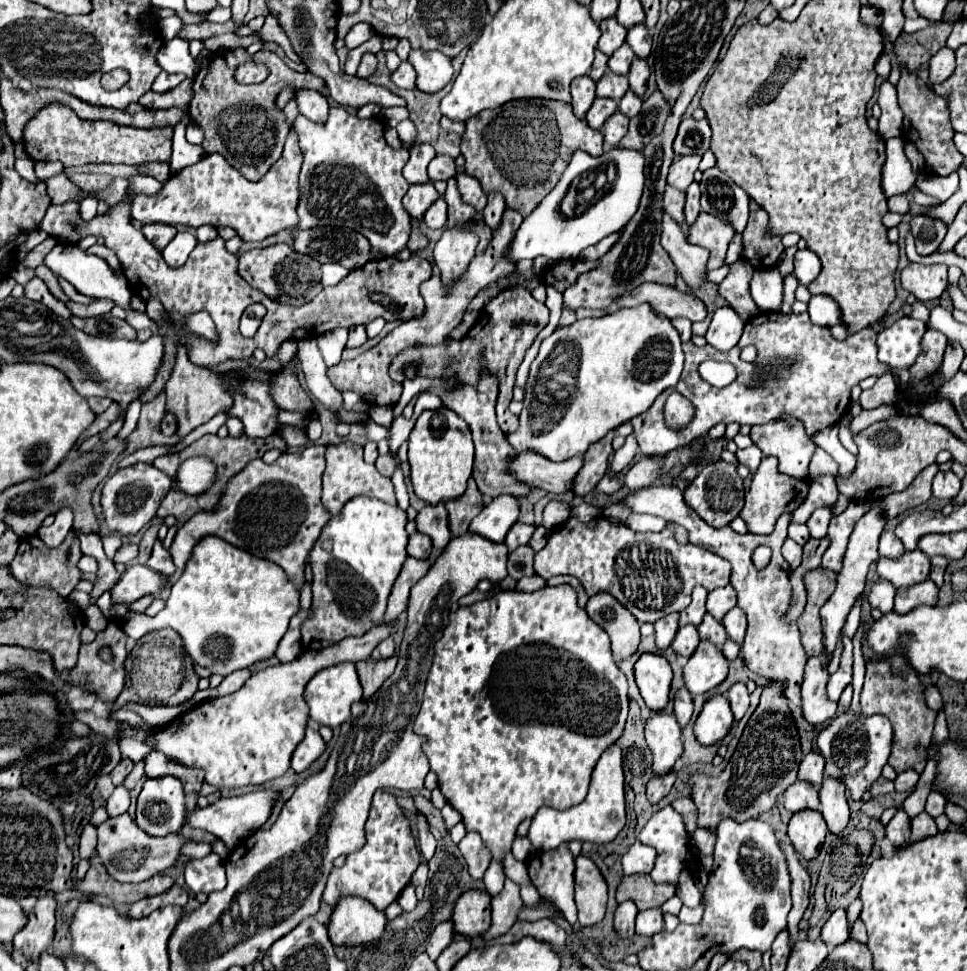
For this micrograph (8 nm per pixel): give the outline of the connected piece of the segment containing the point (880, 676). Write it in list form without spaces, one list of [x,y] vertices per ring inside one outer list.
[[[877,660],[877,662],[867,664],[865,684],[861,690],[861,708],[865,716],[883,714],[893,724],[895,740],[893,740],[889,766],[893,766],[897,772],[913,768],[915,772],[921,774],[927,762],[925,756],[927,756],[927,748],[931,742],[937,714],[925,704],[923,684],[919,682],[919,678],[913,676],[913,672],[907,672],[905,678],[903,676],[899,678],[897,672],[891,672],[891,666],[893,666],[893,660]]]

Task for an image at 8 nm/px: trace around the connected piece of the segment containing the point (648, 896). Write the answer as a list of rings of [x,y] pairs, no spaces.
[[[633,874],[625,876],[617,886],[617,902],[633,900],[639,910],[657,908],[665,900],[675,896],[675,888],[671,884],[655,884],[649,874]]]

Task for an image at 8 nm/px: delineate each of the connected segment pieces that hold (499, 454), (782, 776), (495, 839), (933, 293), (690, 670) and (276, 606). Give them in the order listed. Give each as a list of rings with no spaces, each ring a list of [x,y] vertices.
[[[487,368],[481,370],[481,378],[477,380],[475,386],[463,384],[459,378],[455,376],[447,376],[447,380],[453,380],[455,386],[453,388],[431,388],[433,392],[437,392],[443,400],[443,408],[449,408],[453,412],[457,412],[471,428],[473,432],[473,442],[475,442],[475,464],[473,464],[473,480],[477,482],[477,488],[481,494],[489,496],[489,498],[497,498],[501,494],[509,494],[515,498],[523,498],[531,492],[531,486],[525,482],[519,482],[517,478],[511,476],[509,472],[509,460],[513,460],[517,454],[511,448],[511,444],[507,442],[505,434],[501,432],[501,428],[497,426],[495,420],[495,400],[499,394],[499,380],[493,372],[489,372]]]
[[[767,684],[761,694],[761,702],[749,718],[725,770],[719,776],[705,776],[699,772],[693,772],[689,776],[691,800],[699,810],[697,826],[715,830],[717,824],[725,818],[745,822],[757,818],[761,812],[771,810],[777,798],[797,780],[797,768],[801,758],[803,752],[799,744],[799,734],[791,720],[787,700],[777,684]]]
[[[567,584],[555,586],[555,588],[545,586],[537,592],[499,590],[495,596],[475,602],[467,608],[459,608],[457,612],[451,614],[449,626],[445,628],[441,640],[435,644],[433,666],[425,682],[423,704],[415,718],[413,732],[427,738],[423,742],[423,752],[429,758],[429,768],[437,774],[439,790],[443,792],[447,802],[461,812],[467,832],[481,834],[481,838],[485,840],[485,844],[489,844],[489,850],[493,852],[493,860],[503,862],[503,854],[511,850],[511,844],[517,836],[517,826],[521,820],[533,818],[541,806],[567,810],[585,800],[591,772],[599,756],[607,750],[607,746],[611,746],[621,736],[627,720],[627,710],[629,710],[627,680],[625,680],[625,674],[617,668],[617,664],[611,658],[609,636],[605,636],[605,630],[593,624],[587,612],[577,606],[577,592],[571,586]]]
[[[911,262],[905,270],[901,270],[901,286],[921,302],[937,300],[947,288],[947,266],[923,266]]]
[[[699,642],[697,650],[683,668],[685,686],[691,694],[705,694],[719,686],[727,678],[727,658],[709,642]]]
[[[205,536],[193,548],[181,578],[171,586],[171,594],[165,602],[165,608],[153,618],[143,618],[143,623],[142,614],[129,612],[123,618],[122,628],[130,639],[138,641],[149,632],[169,626],[183,638],[185,650],[189,652],[195,664],[209,668],[213,674],[229,676],[235,670],[249,668],[259,660],[271,658],[289,626],[291,616],[297,612],[299,612],[299,592],[281,566],[251,556],[249,552],[239,550],[217,536]]]

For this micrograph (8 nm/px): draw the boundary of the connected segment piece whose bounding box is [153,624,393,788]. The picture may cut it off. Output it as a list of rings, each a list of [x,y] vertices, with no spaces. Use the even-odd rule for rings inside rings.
[[[393,624],[377,626],[359,638],[345,638],[341,644],[319,652],[305,652],[293,662],[275,664],[253,674],[235,694],[201,702],[169,726],[157,730],[153,734],[155,748],[187,768],[201,768],[205,782],[217,788],[243,788],[283,776],[289,770],[295,744],[305,736],[309,720],[309,708],[303,700],[305,684],[321,668],[369,658],[375,644],[391,636],[391,628]]]

